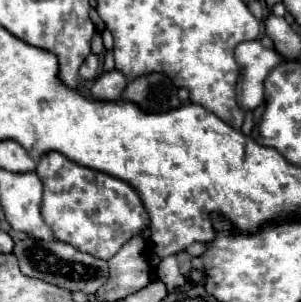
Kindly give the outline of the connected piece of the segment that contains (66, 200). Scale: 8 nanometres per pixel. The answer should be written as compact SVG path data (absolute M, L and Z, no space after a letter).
M57 151L45 153L39 159L35 173L43 183L41 215L45 223L51 227L57 241L69 243L83 253L107 261L133 235L145 231L149 225L149 215L139 193L117 177L81 167Z

